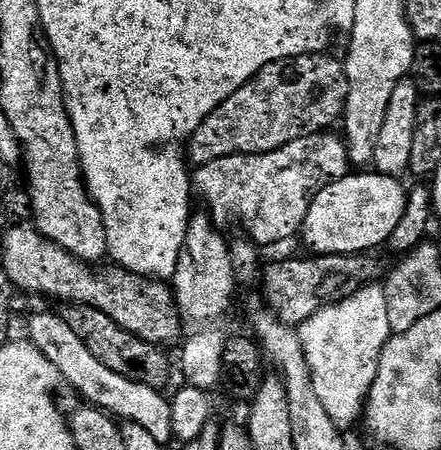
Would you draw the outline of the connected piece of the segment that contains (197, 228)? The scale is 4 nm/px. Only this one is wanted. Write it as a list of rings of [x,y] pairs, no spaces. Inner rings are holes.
[[[198,214],[191,215],[186,230],[186,237],[182,246],[182,253],[178,259],[178,269],[172,281],[172,291],[179,312],[182,313],[182,322],[184,325],[184,343],[182,348],[182,372],[187,376],[189,387],[199,390],[211,390],[218,384],[218,379],[223,379],[222,359],[226,353],[226,341],[228,331],[222,325],[222,319],[226,316],[226,311],[230,308],[230,299],[234,296],[234,276],[236,269],[234,259],[230,253],[231,241],[225,240],[218,233],[219,225],[215,223],[209,215]]]

